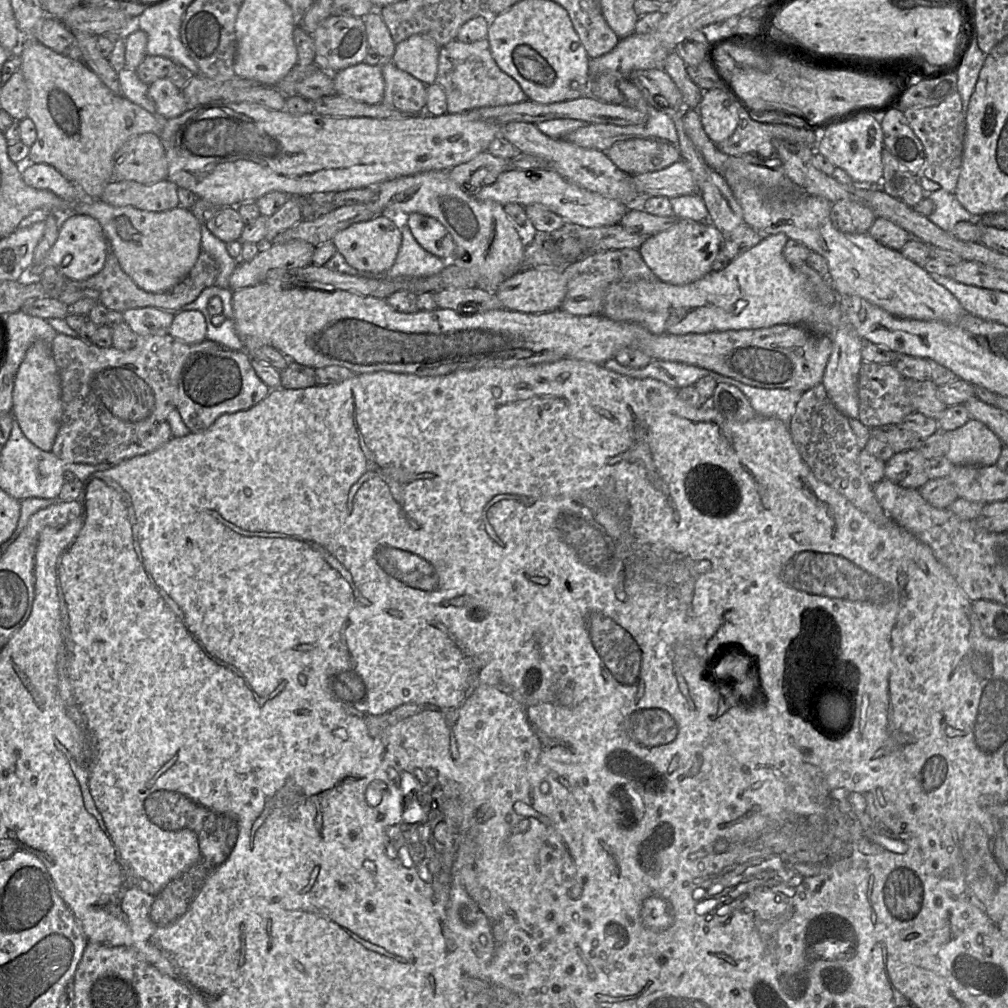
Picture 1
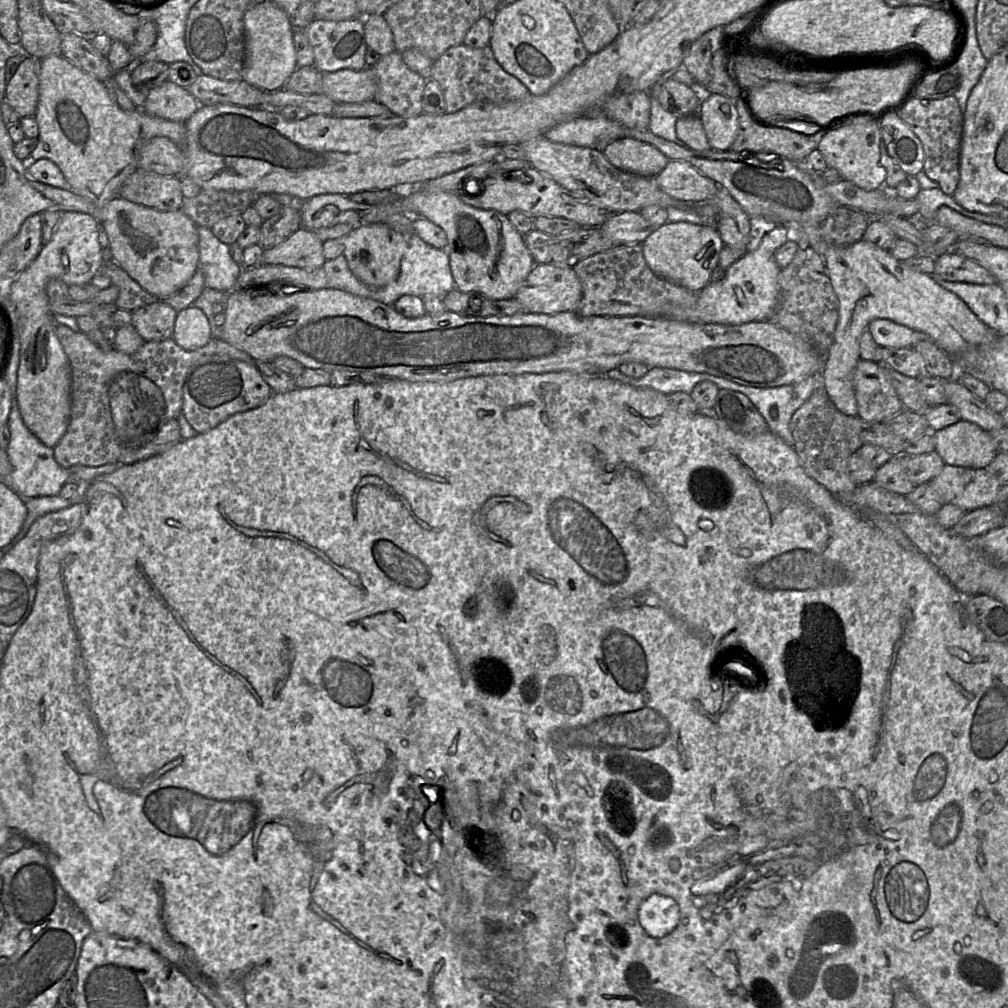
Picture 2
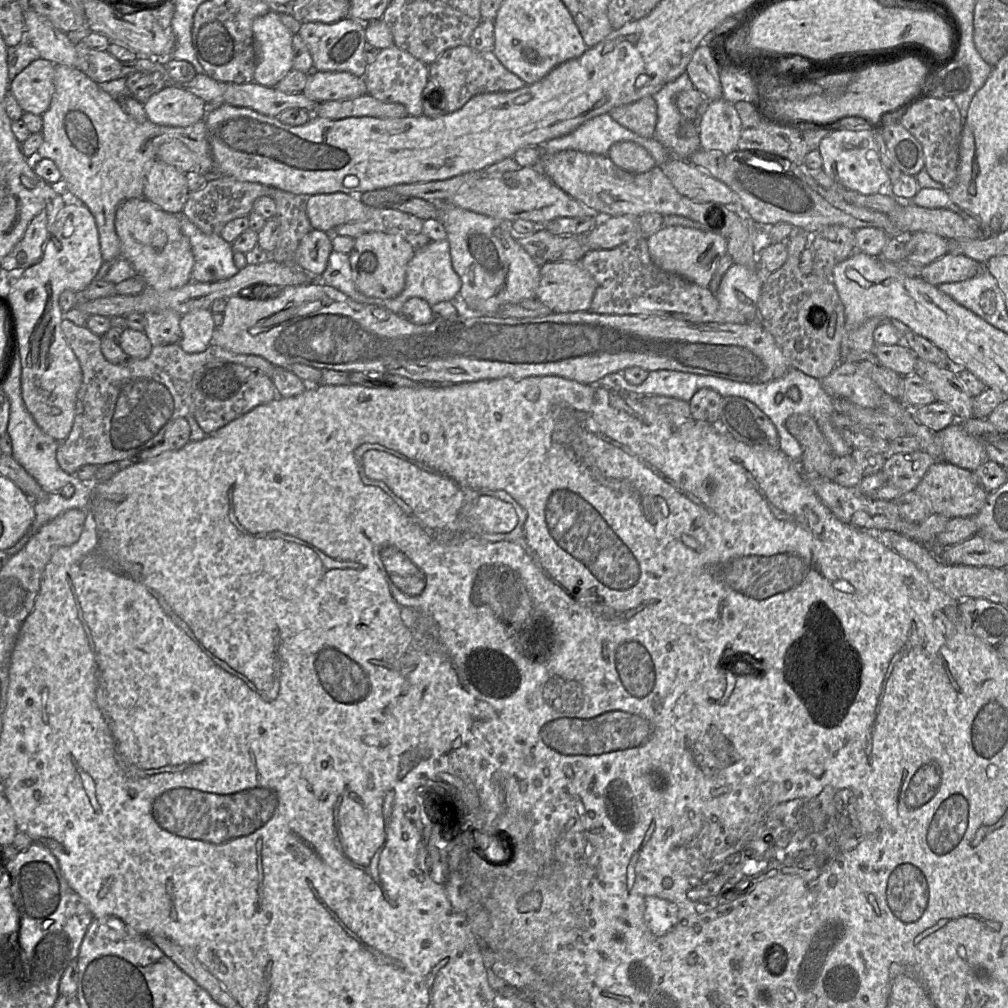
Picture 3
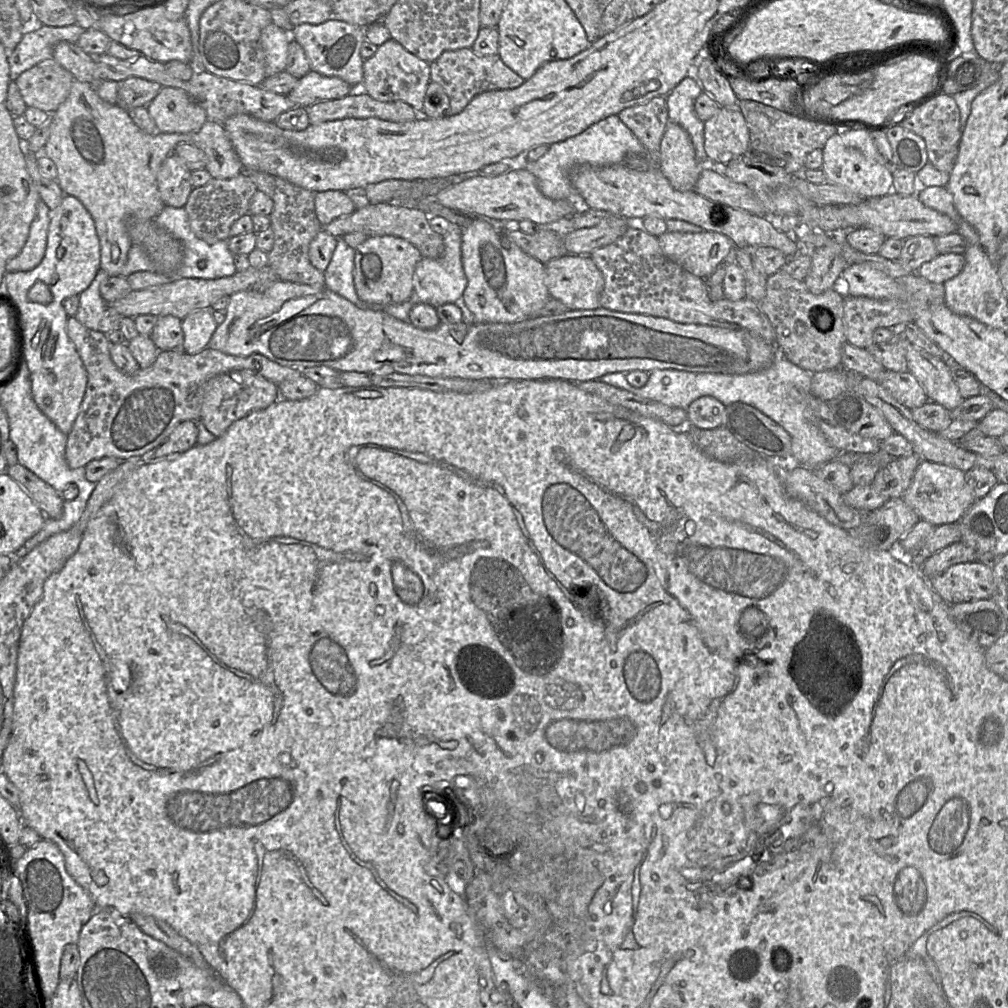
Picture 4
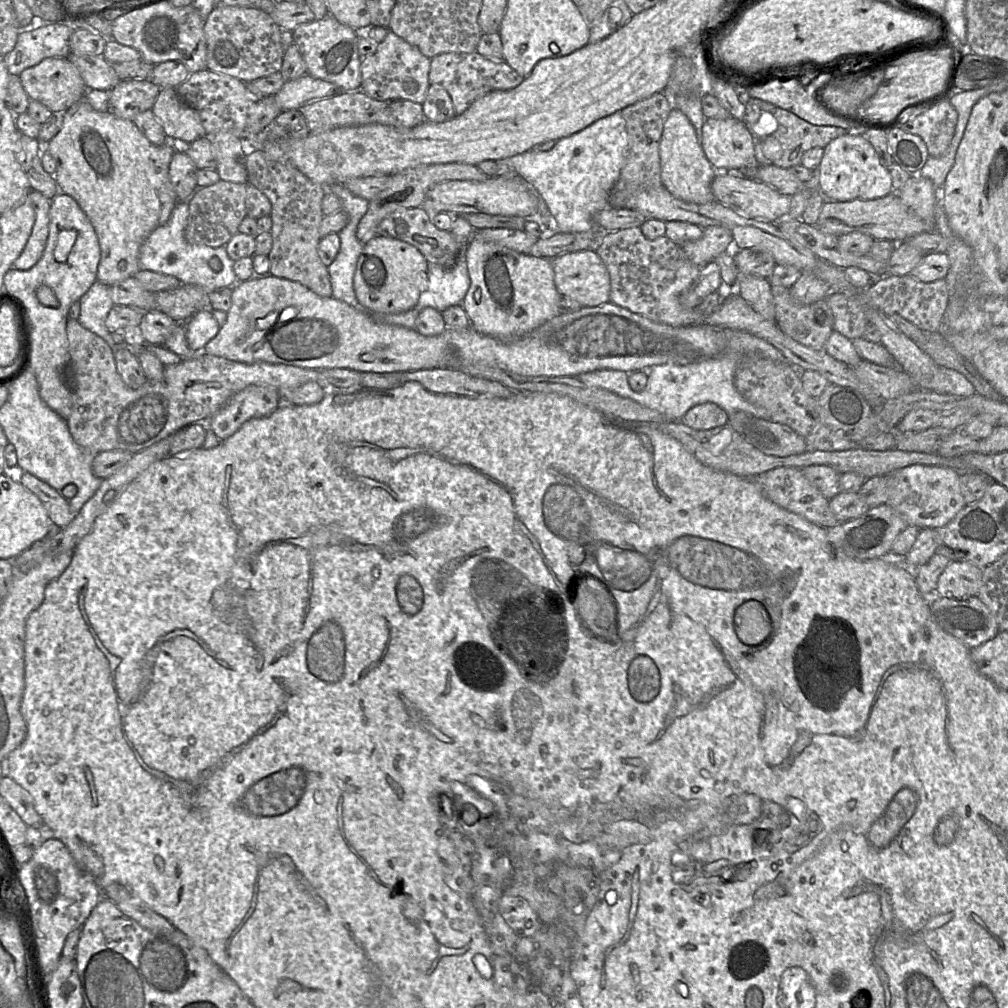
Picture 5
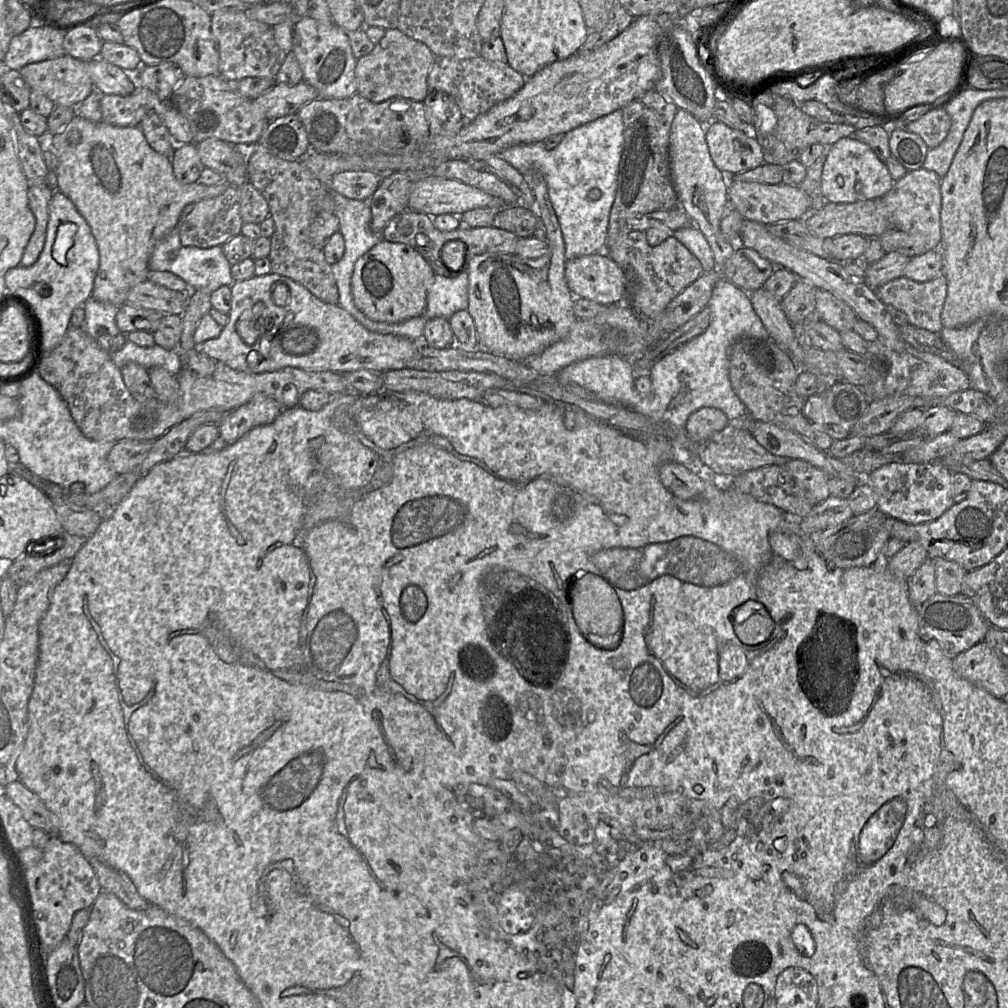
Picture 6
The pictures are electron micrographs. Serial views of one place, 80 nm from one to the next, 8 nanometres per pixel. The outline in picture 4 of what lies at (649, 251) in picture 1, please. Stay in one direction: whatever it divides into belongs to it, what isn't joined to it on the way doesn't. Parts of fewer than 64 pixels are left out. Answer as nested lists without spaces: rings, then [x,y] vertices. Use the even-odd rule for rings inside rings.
[[[668,232],[657,237],[660,249],[664,256],[678,264],[688,272],[706,279],[716,267],[726,259],[731,258],[733,241],[717,232]]]

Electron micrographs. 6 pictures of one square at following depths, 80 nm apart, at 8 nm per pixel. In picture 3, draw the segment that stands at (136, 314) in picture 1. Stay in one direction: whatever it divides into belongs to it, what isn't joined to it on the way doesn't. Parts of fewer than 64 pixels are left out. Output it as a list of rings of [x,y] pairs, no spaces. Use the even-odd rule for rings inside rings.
[[[162,310],[144,314],[145,328],[152,346],[178,344],[182,332],[180,329],[181,315],[172,310]]]

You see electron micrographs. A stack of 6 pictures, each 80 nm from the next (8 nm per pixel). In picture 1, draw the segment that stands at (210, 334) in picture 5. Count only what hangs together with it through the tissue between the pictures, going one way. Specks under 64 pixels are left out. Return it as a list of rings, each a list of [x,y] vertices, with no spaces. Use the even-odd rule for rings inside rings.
[[[198,310],[180,311],[175,314],[169,334],[176,339],[195,344],[206,339],[207,324]]]

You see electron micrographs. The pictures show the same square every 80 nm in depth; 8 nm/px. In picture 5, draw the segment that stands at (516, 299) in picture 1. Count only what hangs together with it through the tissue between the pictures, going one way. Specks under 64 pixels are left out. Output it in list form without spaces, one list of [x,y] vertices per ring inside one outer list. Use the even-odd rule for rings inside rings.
[[[596,251],[566,253],[552,259],[554,283],[562,297],[578,302],[582,307],[596,307],[610,299],[610,276]]]

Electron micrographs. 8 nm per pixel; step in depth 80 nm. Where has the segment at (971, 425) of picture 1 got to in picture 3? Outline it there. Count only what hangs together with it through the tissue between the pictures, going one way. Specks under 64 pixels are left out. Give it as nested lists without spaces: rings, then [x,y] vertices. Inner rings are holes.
[[[958,420],[935,436],[942,448],[942,460],[948,463],[973,472],[987,460],[984,442],[968,434]]]

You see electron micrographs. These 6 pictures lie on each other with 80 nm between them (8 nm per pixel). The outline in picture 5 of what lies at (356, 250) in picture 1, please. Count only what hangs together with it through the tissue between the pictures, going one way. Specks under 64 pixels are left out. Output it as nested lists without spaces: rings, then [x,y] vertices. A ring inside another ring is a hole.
[[[390,237],[369,240],[359,256],[354,275],[354,291],[358,301],[379,313],[402,313],[413,309],[424,289],[429,262],[414,246]]]

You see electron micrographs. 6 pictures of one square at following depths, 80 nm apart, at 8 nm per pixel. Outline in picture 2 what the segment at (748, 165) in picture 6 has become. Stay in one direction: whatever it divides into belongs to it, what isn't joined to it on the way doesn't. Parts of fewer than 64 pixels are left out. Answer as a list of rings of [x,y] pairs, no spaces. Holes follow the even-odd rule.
[[[703,94],[700,117],[712,149],[727,151],[736,139],[739,115],[736,100],[719,94]]]

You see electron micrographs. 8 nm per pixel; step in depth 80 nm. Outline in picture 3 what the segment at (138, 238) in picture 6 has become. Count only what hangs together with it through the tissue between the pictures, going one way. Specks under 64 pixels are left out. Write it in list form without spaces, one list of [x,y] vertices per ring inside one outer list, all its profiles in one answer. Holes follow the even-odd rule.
[[[55,65],[54,93],[48,110],[41,115],[43,121],[43,142],[35,159],[51,159],[62,175],[61,189],[69,199],[84,204],[95,218],[102,259],[113,263],[121,257],[121,242],[115,229],[115,216],[121,203],[129,199],[143,198],[145,177],[156,160],[159,147],[170,141],[179,140],[195,155],[196,171],[205,176],[214,174],[214,160],[208,141],[208,130],[204,120],[187,127],[162,126],[150,120],[137,122],[120,106],[117,99],[104,91],[77,67]]]

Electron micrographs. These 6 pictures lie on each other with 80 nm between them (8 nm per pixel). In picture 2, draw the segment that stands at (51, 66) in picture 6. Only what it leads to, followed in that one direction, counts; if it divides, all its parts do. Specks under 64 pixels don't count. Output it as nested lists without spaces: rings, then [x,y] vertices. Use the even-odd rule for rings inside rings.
[[[27,56],[6,85],[5,102],[22,117],[34,116],[39,99],[40,60]]]

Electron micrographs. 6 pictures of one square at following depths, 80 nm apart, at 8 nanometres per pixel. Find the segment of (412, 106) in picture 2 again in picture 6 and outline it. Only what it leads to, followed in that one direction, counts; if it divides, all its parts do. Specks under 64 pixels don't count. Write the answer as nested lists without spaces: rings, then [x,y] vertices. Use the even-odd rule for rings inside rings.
[[[397,28],[386,29],[373,50],[357,59],[357,93],[372,102],[383,102],[392,97],[422,102],[429,92],[427,78],[434,58],[434,54],[424,43],[405,35]]]

